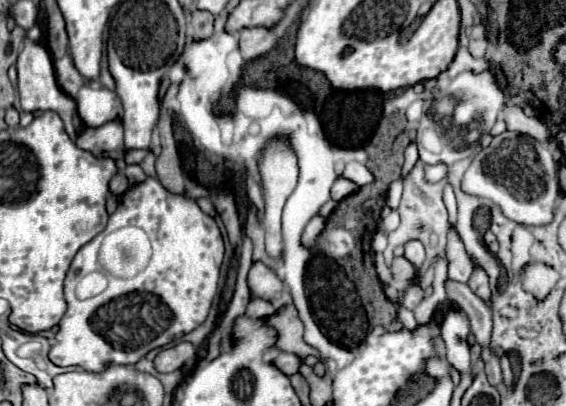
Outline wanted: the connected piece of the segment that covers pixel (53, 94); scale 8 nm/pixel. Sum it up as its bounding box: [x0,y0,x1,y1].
[17,40,77,140]

